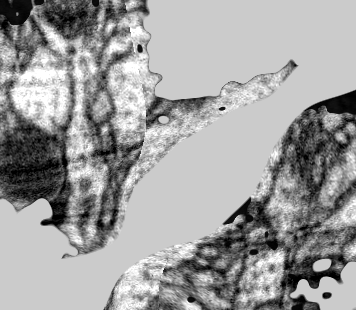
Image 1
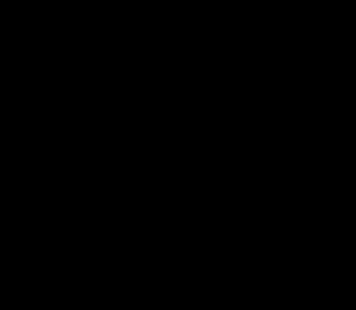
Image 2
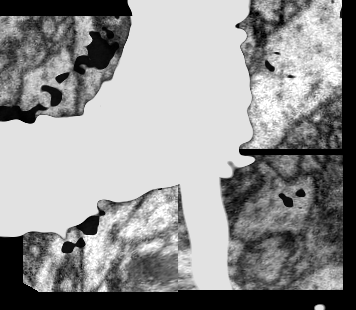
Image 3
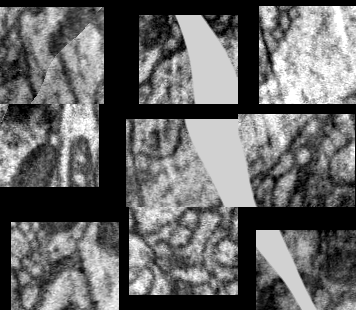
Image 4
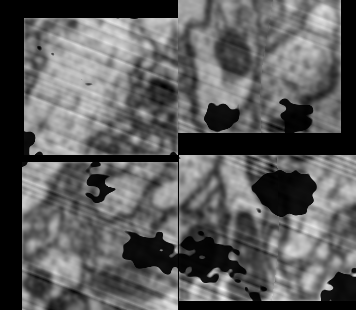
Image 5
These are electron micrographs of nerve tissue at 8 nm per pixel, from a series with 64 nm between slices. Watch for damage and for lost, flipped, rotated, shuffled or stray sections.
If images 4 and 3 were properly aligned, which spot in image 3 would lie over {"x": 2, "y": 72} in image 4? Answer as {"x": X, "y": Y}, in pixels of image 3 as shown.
{"x": 49, "y": 48}

